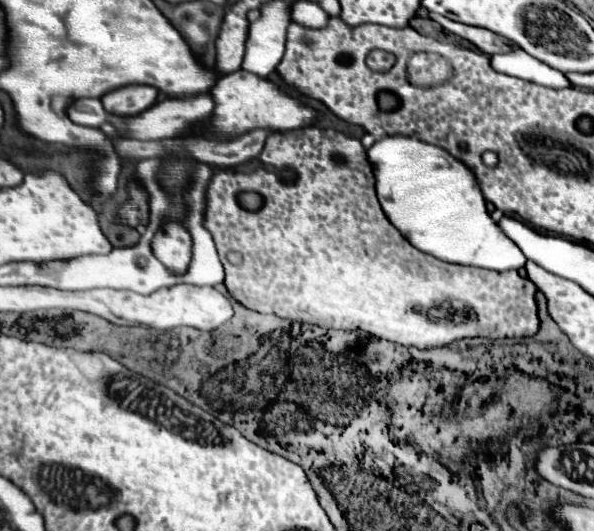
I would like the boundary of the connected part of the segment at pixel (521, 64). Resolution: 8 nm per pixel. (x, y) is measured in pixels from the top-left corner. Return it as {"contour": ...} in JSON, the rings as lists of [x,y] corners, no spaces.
{"contour":[[[513,49],[503,55],[491,57],[491,67],[505,75],[523,77],[527,81],[551,87],[551,89],[565,89],[571,87],[571,81],[557,69],[551,69],[549,65],[543,65],[541,61],[535,61],[531,55],[523,53],[523,49]]]}

